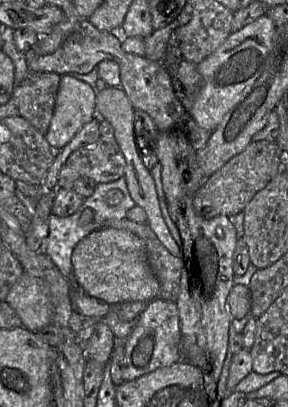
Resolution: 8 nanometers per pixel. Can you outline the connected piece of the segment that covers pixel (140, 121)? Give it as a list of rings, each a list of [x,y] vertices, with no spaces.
[[[137,110],[134,111],[133,129],[138,155],[145,168],[151,170],[157,163],[155,148],[160,132],[148,114]]]

